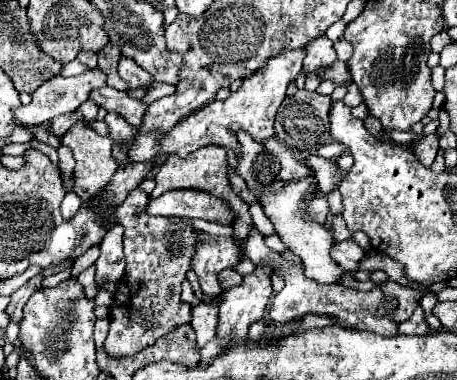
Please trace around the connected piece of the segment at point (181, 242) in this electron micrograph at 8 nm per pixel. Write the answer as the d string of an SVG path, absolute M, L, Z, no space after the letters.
M139 188L133 190L127 200L113 212L111 222L119 222L125 228L125 262L127 270L123 280L119 282L119 292L113 296L113 304L109 308L109 334L105 338L103 350L107 356L125 358L143 350L147 344L153 344L159 336L171 332L177 324L191 322L191 306L181 302L181 282L185 280L185 272L191 268L191 244L195 244L195 228L183 222L169 222L167 218L149 216L145 212L149 196Z

